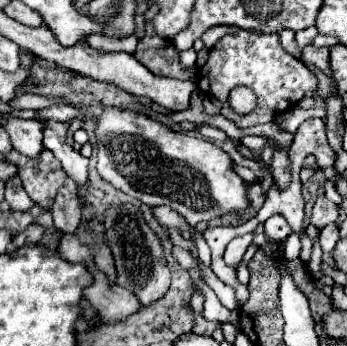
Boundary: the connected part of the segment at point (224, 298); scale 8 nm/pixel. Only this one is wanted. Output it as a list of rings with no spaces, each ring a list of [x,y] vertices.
[[[200,264],[200,270],[202,270],[202,274],[204,274],[204,280],[206,280],[206,284],[216,292],[216,296],[218,296],[218,300],[228,308],[228,310],[236,310],[236,298],[234,298],[234,290],[230,288],[230,286],[226,286],[210,268],[206,268],[206,266],[202,266]]]

